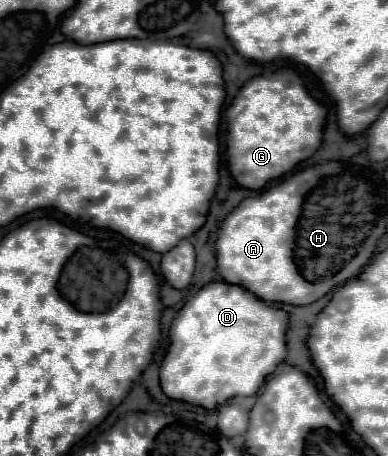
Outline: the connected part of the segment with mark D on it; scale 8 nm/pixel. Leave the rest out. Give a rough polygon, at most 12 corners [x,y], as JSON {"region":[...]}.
{"region":[[240,284],[188,296],[166,396],[254,396],[286,358],[288,312]]}

